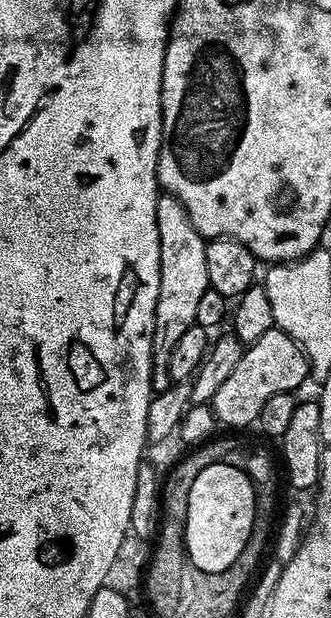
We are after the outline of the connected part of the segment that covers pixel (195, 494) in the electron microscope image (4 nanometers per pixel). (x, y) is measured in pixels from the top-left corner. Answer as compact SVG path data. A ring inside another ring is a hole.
M223 462L206 466L190 489L184 541L188 557L207 572L225 572L240 559L254 526L255 490L251 478L242 469Z

